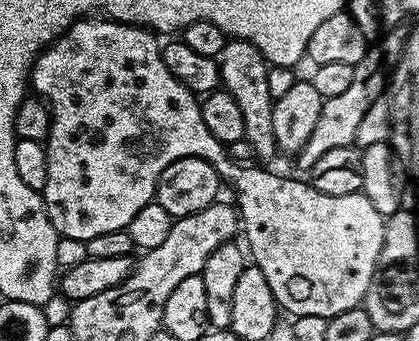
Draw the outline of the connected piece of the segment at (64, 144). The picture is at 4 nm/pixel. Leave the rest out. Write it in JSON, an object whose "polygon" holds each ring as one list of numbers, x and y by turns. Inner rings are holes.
{"polygon":[[88,16,86,18,80,18,79,21,74,22,72,26,69,27,66,34,63,34,56,42,51,43,50,46,44,48,44,50,39,53,39,57,35,59,34,66,31,67,31,77,29,79,29,86,32,91,42,101,47,103,47,113,51,115,51,126,47,130,47,137,45,139,45,145,47,148,47,163,49,164,49,176,45,180,45,188,42,190,43,203,47,209,47,215,49,220,53,224,53,228,58,232,60,238,72,238,73,240,79,240,81,242,88,242,93,240,93,236,102,236,104,232,117,232,118,230,126,230,128,224,133,220,133,216,137,216,137,212,141,212,141,208,145,203,152,201,153,191,157,180,161,176,161,172,165,168,169,168,169,164,173,164,173,160,181,160,182,158,203,158,206,162,213,167,219,174,220,183,226,184,227,182,231,185,231,190,235,193,235,200,233,200,234,205,237,207,237,213,241,219,241,230,242,233,247,233,247,242,245,241,246,249,249,251,250,261,257,268,261,268,261,272,265,272,265,280,269,280,269,288,273,288,273,296,275,297,276,303,284,311,287,310,291,313,291,316,295,318,300,318,301,316,321,316,322,318,328,319,333,316,337,316,337,312,345,312,346,310,352,310,353,307,360,305,363,298,367,294,367,289,369,288,369,280,373,280,373,272,375,271,375,265,377,264,377,256,381,252,381,244,383,243,383,224,385,221,384,215,377,212,377,208,373,208,373,204,369,204,369,200,365,197,362,192,358,194,350,194,349,196,325,196,325,192,317,192,311,186,310,181,303,180,303,182,298,182,295,178,282,178,279,174,274,174,271,170,261,170,260,165,257,164,240,164,240,161,231,157,230,149,224,143,217,140,217,136,213,136,213,132,209,132,209,128,205,128,205,120,201,120,201,102,196,95,191,93,189,88,185,88,185,84,181,84,179,80,167,68,165,68,165,62,163,60,163,51,161,49,161,42,158,37,152,31,148,30,146,26,130,26,124,22,115,22,111,18,105,18,102,16]]}

